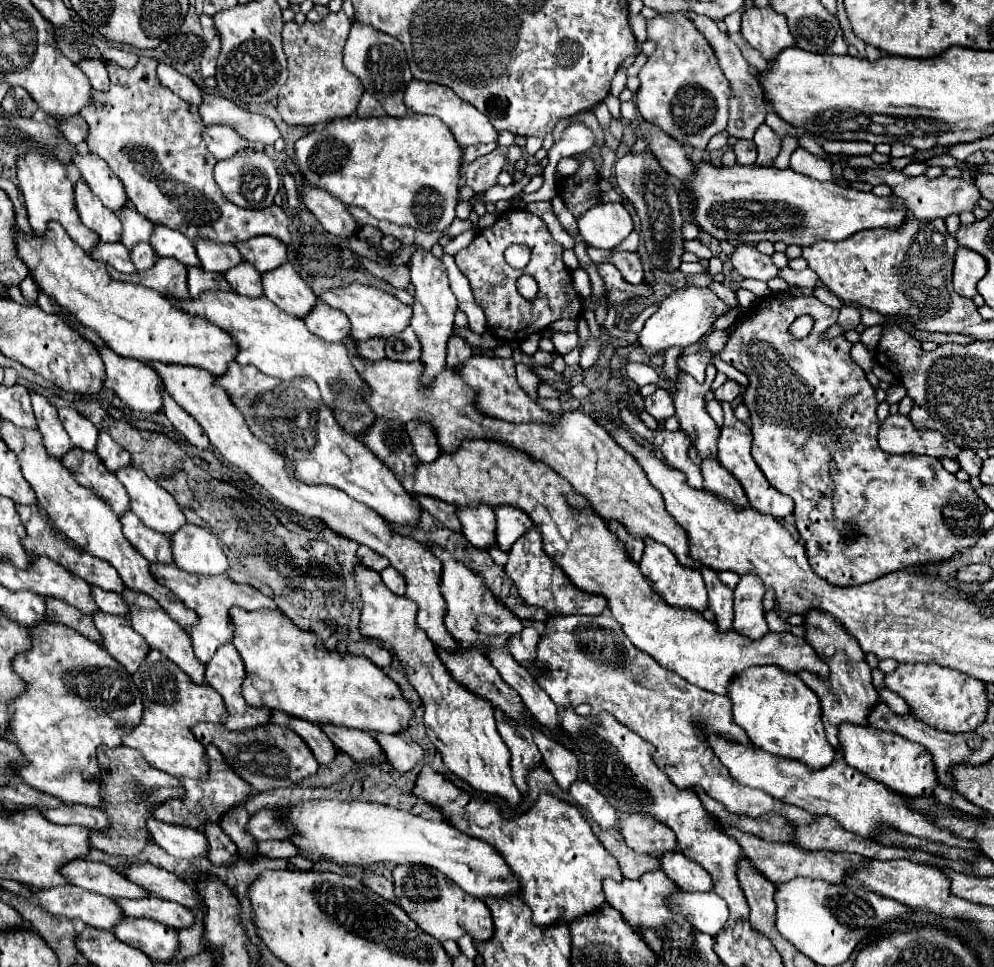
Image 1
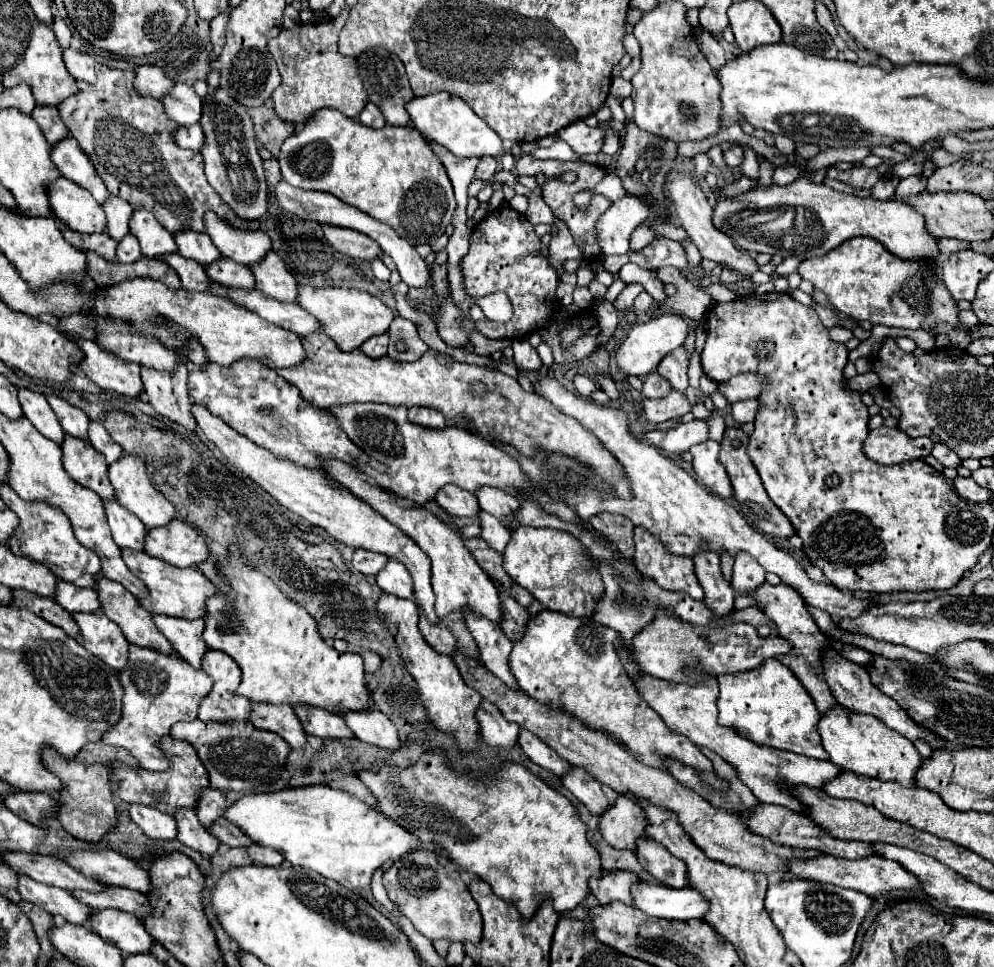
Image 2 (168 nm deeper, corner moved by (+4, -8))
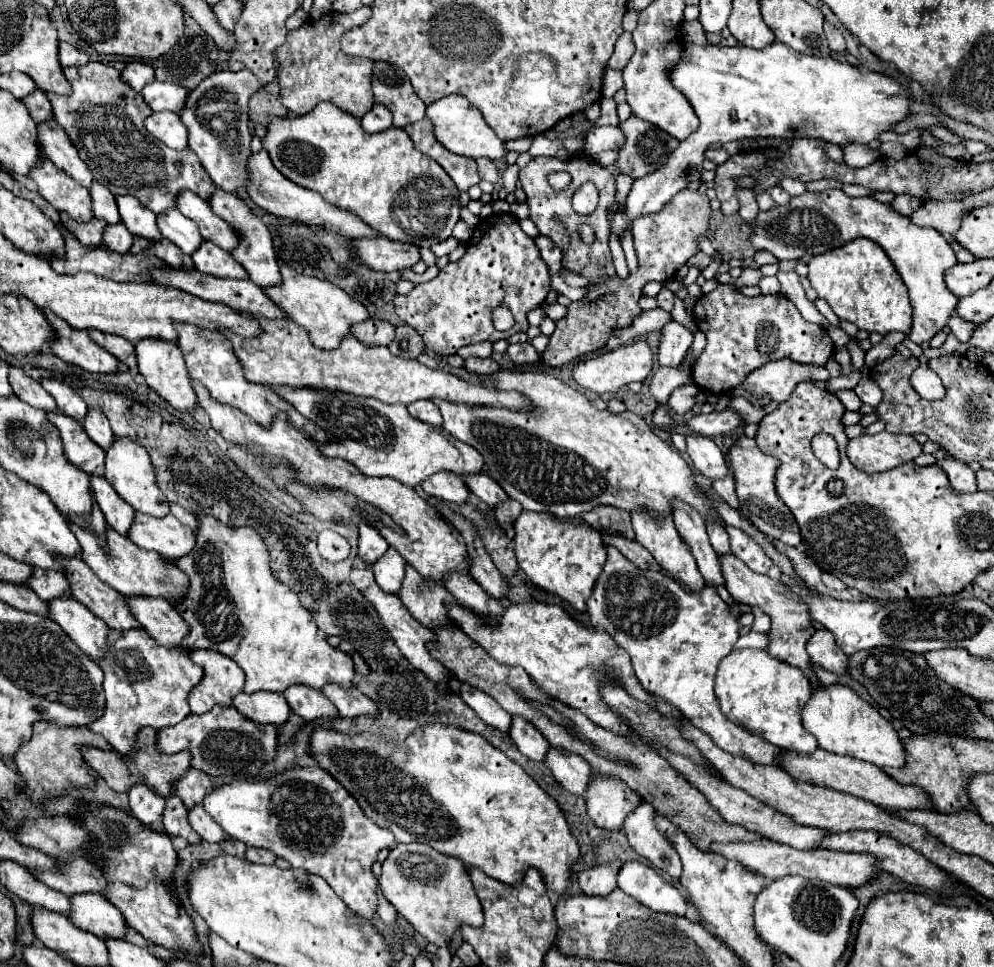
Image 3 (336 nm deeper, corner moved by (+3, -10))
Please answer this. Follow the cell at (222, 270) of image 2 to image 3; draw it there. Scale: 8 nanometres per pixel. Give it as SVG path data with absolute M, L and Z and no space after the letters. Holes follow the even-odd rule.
M203 240L201 246L191 254L197 270L217 276L217 278L247 278L247 272L233 256L209 240Z

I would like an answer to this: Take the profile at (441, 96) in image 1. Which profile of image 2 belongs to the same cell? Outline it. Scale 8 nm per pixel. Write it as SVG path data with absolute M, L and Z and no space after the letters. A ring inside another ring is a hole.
M440 92L440 94L428 94L428 96L420 96L420 98L412 98L406 104L406 110L412 118L412 124L416 130L420 130L428 140L442 144L444 148L448 148L452 154L456 156L500 156L502 152L502 140L498 138L498 134L484 122L480 120L472 108L458 96L452 96L448 92Z

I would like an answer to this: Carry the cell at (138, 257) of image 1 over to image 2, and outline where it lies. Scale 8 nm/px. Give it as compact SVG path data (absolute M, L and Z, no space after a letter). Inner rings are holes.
M130 234L126 236L120 244L118 244L118 262L120 264L132 264L132 262L138 262L142 258L142 252L140 252L140 244L138 240Z

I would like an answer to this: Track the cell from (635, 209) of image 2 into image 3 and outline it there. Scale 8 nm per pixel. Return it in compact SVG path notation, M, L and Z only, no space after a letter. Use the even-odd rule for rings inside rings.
M685 42L681 50L679 62L669 70L669 78L673 86L683 92L683 96L689 100L693 106L695 114L699 116L701 124L699 128L679 144L679 148L669 156L669 160L655 170L653 174L645 178L637 178L629 190L627 196L627 208L625 212L617 212L613 220L615 232L621 236L623 230L633 222L633 218L645 216L645 214L655 214L659 212L677 192L687 188L689 182L701 178L703 170L703 152L711 144L725 144L731 140L745 140L745 138L821 138L831 144L869 144L875 140L881 132L891 130L891 124L903 120L909 116L909 104L913 102L905 88L895 82L889 76L869 72L869 70L859 70L845 60L835 60L831 56L819 58L819 56L807 56L799 54L797 50L773 42L761 50L745 48L745 46L697 46L693 42Z

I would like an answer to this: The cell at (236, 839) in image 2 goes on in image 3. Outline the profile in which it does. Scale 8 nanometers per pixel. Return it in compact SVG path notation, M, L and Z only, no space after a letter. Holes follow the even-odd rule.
M195 804L189 810L189 824L207 842L221 842L221 840L225 840L225 832L221 830L221 826L217 826L213 822L213 818L209 818L209 814L205 814L201 804Z

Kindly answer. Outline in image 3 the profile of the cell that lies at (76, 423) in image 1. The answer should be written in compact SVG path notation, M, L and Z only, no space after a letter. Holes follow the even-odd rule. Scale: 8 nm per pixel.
M43 378L41 380L41 386L55 398L57 408L63 414L67 414L67 416L71 416L75 420L85 418L87 404L83 402L83 398L71 386L67 386L67 384L59 382L59 380L53 380L53 378Z

